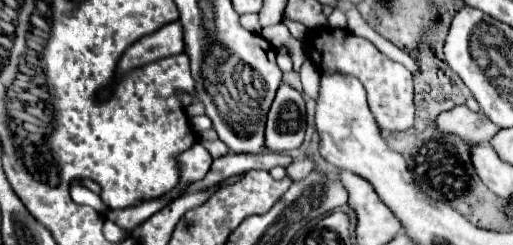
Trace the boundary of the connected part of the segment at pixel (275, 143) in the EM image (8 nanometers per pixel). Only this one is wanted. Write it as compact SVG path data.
M280 84L266 122L266 146L276 152L298 148L304 142L306 104L298 90Z

